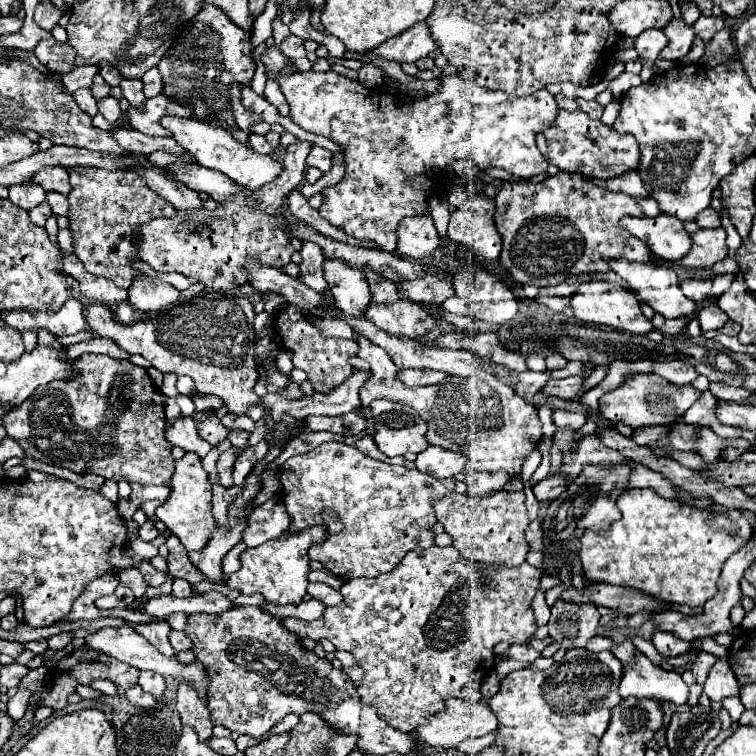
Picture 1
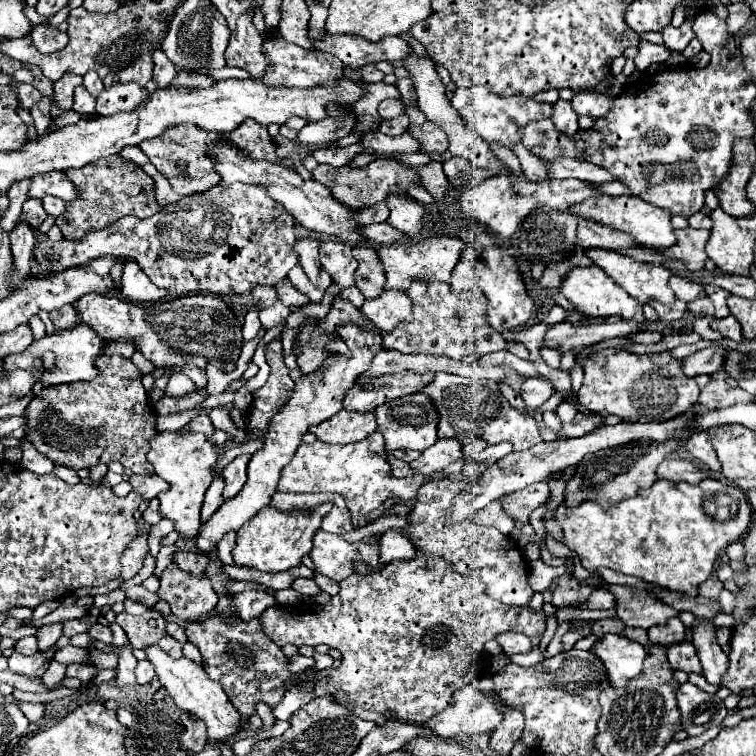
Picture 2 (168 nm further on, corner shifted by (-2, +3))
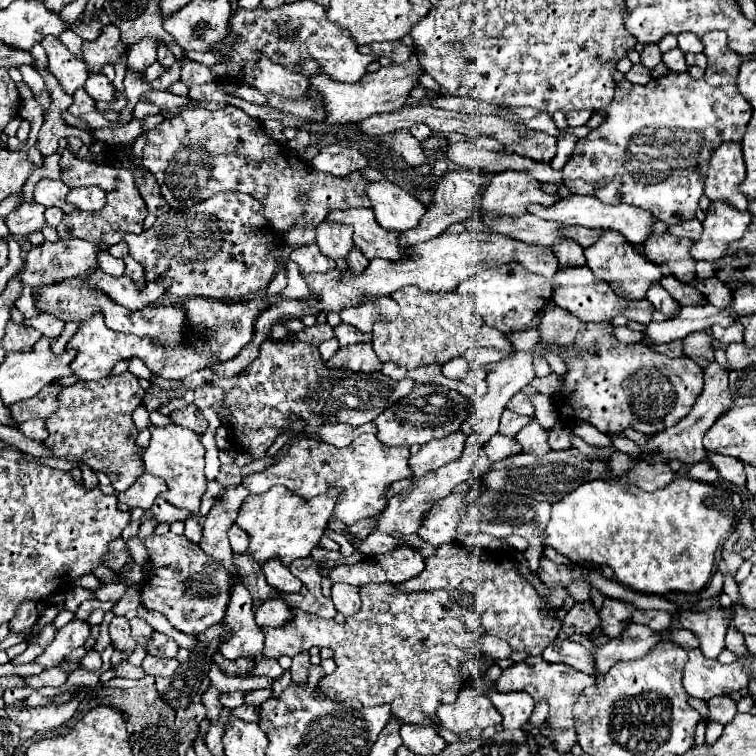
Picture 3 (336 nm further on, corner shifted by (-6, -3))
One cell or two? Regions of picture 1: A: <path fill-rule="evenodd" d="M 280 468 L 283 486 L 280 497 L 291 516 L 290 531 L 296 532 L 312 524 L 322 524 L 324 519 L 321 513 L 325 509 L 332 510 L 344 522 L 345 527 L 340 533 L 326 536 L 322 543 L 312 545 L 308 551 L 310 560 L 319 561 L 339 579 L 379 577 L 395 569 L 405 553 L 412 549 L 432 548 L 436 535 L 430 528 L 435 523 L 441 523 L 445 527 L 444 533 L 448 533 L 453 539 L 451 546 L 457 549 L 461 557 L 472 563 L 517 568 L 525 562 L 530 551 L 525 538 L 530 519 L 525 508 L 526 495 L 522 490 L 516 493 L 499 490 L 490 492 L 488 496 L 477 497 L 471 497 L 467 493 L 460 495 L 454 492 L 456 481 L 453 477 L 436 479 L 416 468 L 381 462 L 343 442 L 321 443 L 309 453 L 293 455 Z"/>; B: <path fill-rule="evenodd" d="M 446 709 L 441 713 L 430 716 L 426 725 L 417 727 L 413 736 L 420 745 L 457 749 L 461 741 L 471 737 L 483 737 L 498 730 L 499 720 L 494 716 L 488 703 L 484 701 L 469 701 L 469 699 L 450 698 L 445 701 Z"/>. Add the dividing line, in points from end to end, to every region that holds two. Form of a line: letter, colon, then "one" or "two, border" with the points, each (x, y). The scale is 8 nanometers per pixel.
A: two, border (453, 492), (451, 491), (431, 502), (437, 522)
B: one

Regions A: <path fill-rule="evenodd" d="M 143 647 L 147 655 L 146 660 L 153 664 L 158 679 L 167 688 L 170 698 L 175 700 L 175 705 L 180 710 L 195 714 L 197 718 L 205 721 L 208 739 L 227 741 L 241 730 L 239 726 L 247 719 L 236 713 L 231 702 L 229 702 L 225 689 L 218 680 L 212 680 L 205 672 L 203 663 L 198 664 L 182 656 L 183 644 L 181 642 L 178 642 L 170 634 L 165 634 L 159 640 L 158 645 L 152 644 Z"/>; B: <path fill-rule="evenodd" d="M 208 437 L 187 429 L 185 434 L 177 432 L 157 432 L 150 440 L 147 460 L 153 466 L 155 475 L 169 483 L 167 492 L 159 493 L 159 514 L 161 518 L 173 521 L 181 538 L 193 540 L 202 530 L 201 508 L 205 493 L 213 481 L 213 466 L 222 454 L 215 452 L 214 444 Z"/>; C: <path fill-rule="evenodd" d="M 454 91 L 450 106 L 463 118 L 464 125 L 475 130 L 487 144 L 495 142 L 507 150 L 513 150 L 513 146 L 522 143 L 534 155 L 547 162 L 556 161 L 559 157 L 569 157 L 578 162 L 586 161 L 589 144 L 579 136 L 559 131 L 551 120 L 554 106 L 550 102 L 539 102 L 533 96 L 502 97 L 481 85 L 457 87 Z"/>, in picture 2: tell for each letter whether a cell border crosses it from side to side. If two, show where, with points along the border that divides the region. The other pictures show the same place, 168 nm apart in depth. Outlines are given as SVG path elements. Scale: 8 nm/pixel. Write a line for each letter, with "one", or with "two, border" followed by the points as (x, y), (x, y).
A: two, border (158, 644), (170, 655), (174, 657), (181, 656)
B: one
C: two, border (550, 118), (546, 117), (529, 121), (521, 129), (522, 142)

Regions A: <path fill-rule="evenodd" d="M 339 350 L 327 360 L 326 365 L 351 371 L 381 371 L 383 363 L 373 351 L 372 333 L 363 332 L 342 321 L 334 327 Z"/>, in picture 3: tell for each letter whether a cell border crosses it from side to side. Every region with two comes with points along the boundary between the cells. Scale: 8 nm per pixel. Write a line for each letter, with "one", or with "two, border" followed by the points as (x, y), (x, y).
A: two, border (369, 341), (350, 343), (339, 347)

